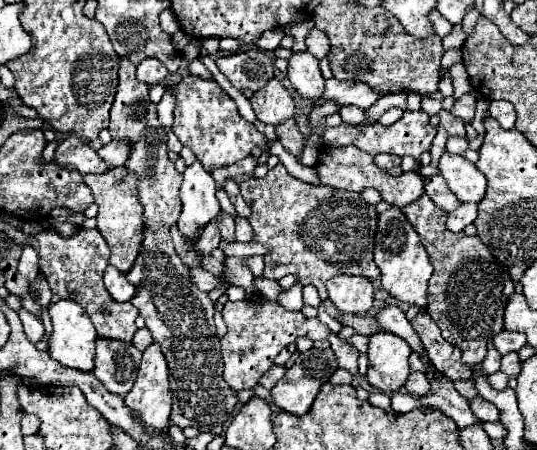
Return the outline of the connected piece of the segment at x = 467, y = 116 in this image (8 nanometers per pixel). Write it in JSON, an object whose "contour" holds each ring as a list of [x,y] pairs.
{"contour":[[[466,93],[462,95],[454,107],[452,107],[452,113],[460,119],[464,119],[466,123],[470,123],[474,119],[474,109],[476,109],[476,95],[474,93]]]}

